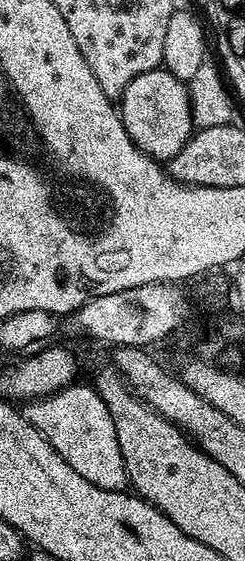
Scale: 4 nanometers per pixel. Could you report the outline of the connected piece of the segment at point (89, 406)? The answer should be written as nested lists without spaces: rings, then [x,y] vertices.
[[[80,386],[64,387],[44,399],[31,400],[23,408],[23,413],[30,425],[58,449],[62,461],[86,477],[90,485],[98,485],[107,491],[123,491],[129,482],[122,449],[118,445],[118,433],[114,429],[114,417],[110,417],[110,409],[106,409],[106,401],[98,397],[95,386]]]

